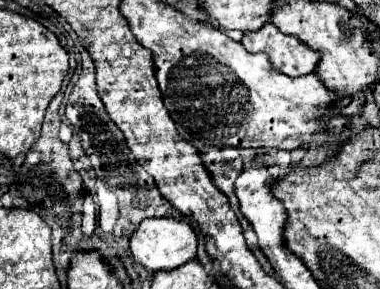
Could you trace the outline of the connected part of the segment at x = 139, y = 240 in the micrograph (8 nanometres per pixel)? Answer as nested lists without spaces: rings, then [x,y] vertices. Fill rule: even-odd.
[[[172,217],[144,219],[130,239],[130,249],[132,249],[134,259],[150,271],[176,269],[178,265],[184,265],[186,261],[192,261],[196,257],[198,237],[196,237],[196,233],[188,221],[172,219]]]

